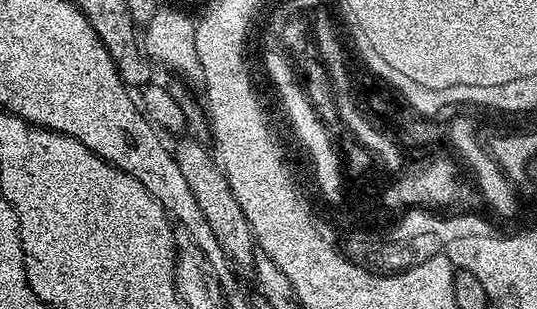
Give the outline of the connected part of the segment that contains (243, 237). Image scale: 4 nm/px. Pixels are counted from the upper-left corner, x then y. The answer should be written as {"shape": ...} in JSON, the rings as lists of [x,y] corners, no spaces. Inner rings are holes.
{"shape":[[[190,135],[180,136],[178,140],[180,141],[173,145],[177,168],[201,206],[205,220],[209,222],[209,228],[217,239],[217,245],[221,247],[221,251],[225,251],[228,265],[236,274],[253,274],[254,253],[257,248],[255,236],[249,227],[249,219],[245,219],[245,211],[241,211],[241,203],[237,203],[237,195],[233,195],[233,187],[229,187],[229,179],[223,174],[222,164],[202,140],[196,140]]]}

